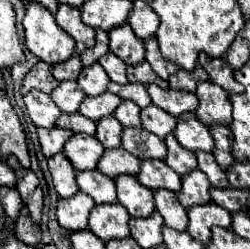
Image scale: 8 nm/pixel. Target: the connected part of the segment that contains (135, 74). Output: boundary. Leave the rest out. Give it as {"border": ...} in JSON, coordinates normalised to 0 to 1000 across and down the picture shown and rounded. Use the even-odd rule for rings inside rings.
{"border":[[[564,245],[548,261],[516,261],[508,269],[508,317],[516,325],[540,325],[540,333],[572,333],[572,341],[596,341],[596,333],[628,333],[636,349],[668,357],[676,333],[660,317],[644,317],[636,301],[612,301],[612,277],[596,269],[596,253]]]}

